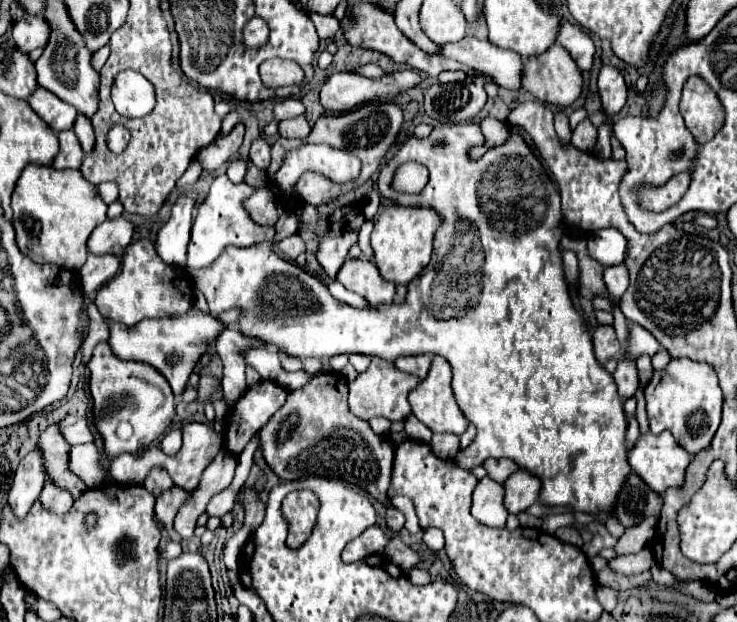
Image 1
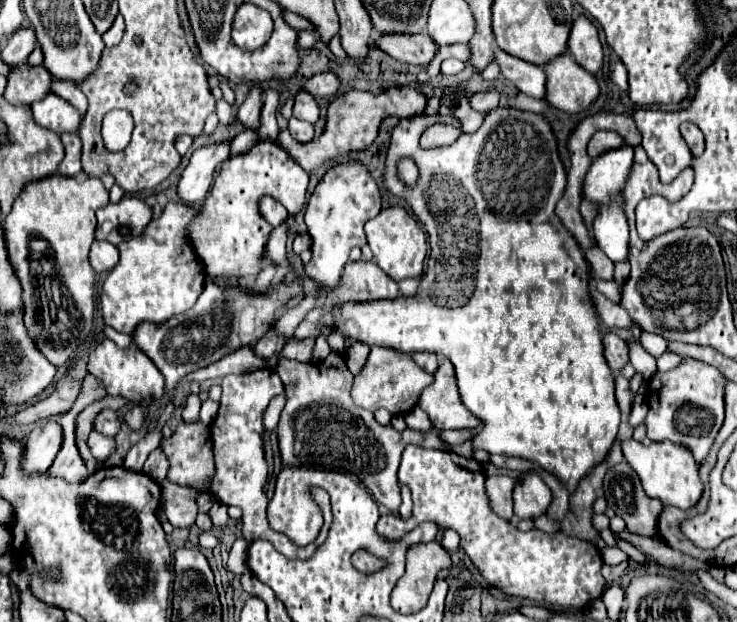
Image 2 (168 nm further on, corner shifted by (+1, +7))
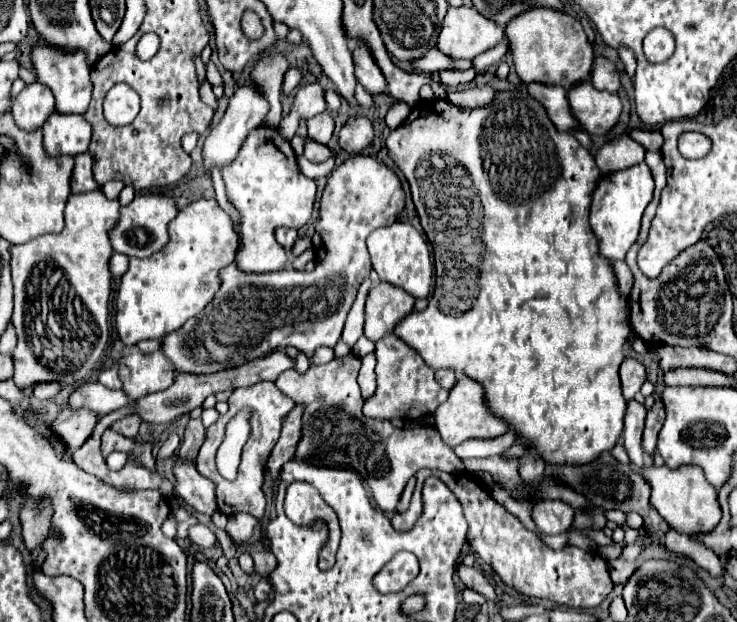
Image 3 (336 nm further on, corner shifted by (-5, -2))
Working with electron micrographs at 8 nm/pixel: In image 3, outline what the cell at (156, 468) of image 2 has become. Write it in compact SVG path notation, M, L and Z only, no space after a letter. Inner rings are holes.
M170 434L168 440L162 444L162 448L158 450L158 460L166 460L166 458L170 458L170 456L178 450L178 446L180 446L180 438L178 438L178 434Z

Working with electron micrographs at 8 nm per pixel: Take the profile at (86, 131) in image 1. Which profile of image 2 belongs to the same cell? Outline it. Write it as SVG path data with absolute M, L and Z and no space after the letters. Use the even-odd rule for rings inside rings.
M52 81L52 87L50 87L52 93L60 95L62 99L66 99L70 105L78 107L78 111L82 111L82 115L86 113L86 97L84 93L78 89L76 83L68 83L68 81Z

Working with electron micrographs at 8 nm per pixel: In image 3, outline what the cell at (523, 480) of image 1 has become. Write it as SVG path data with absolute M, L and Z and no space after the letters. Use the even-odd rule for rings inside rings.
M540 500L534 504L532 518L542 534L562 534L574 524L576 510L562 500Z

